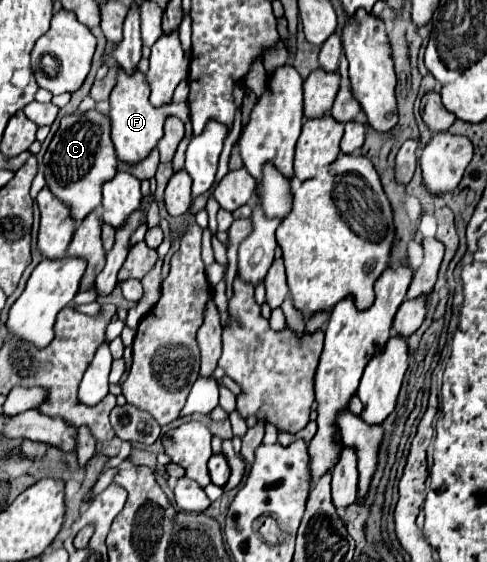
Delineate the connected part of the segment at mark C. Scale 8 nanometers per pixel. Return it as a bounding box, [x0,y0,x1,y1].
[45,111,117,223]

